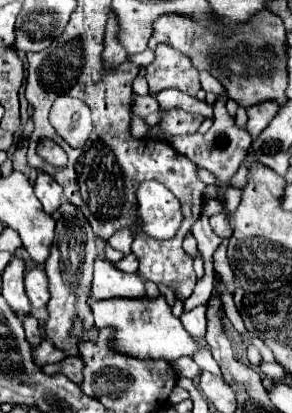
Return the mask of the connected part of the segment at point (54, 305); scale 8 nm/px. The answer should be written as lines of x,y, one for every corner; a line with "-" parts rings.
63,201
59,207
59,221
55,225
55,241
51,247
51,255
45,263
45,273
49,271
49,291
51,299
47,303
49,319
45,323
47,339
63,349
67,355
79,355
77,343
71,335
71,317
83,317
83,321
91,321
91,313
87,313
87,297
91,295
91,279
93,279
93,261
97,257
97,237
91,231
87,217
75,207
71,201

